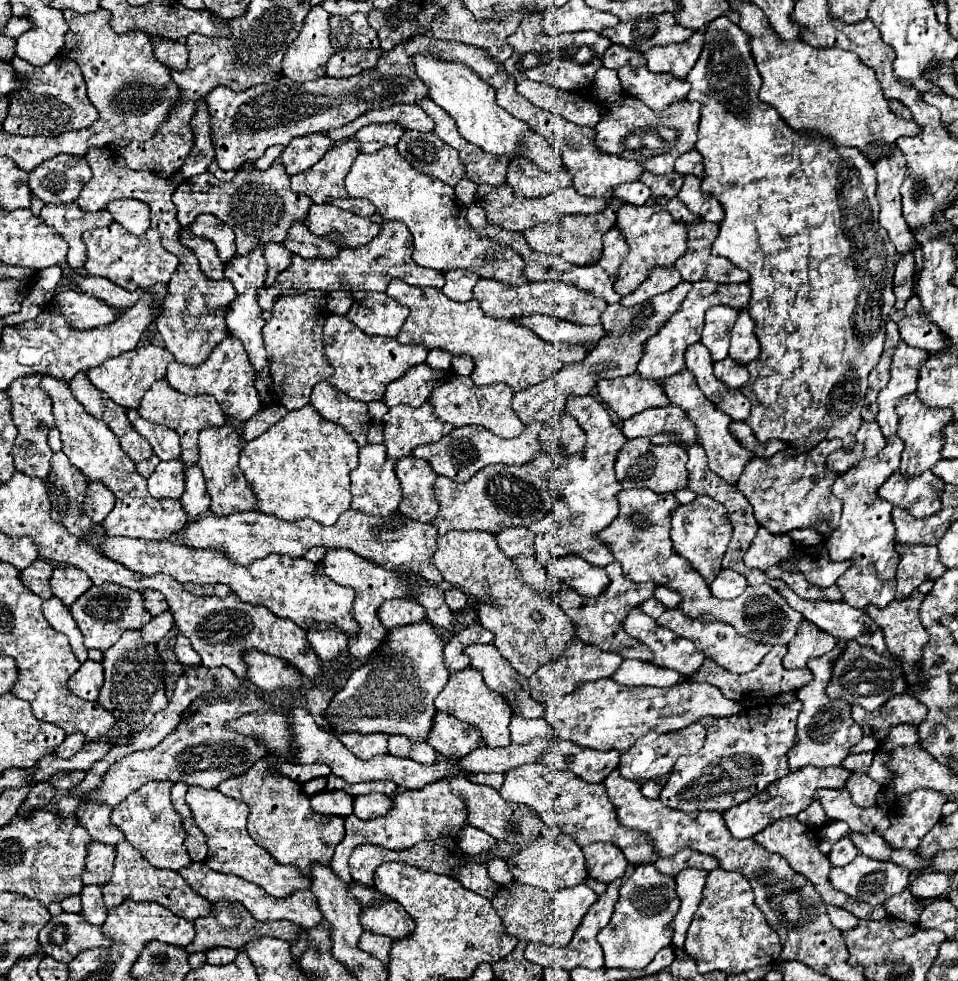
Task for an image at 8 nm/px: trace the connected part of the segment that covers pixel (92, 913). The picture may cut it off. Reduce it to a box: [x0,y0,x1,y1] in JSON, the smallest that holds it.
[80,885,108,925]

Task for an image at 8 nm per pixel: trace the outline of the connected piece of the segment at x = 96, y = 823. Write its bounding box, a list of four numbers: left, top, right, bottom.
[76,799,124,845]

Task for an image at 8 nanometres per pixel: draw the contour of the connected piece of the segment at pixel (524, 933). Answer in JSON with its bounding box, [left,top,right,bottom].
[492,881,598,947]

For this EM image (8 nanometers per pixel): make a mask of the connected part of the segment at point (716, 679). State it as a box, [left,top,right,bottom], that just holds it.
[686,645,810,701]

